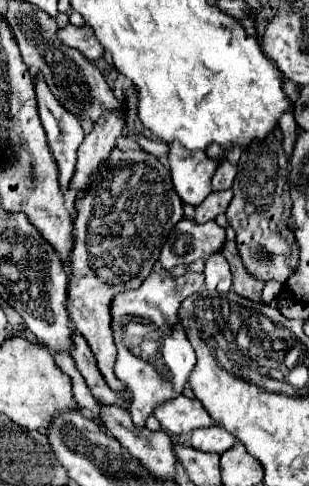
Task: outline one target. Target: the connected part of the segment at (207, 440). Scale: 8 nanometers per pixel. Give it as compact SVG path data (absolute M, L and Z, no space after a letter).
M219 425L197 429L193 431L193 437L191 437L193 449L207 451L207 453L219 453L219 455L225 453L233 443L235 443L235 437L229 435L225 429L221 429Z

